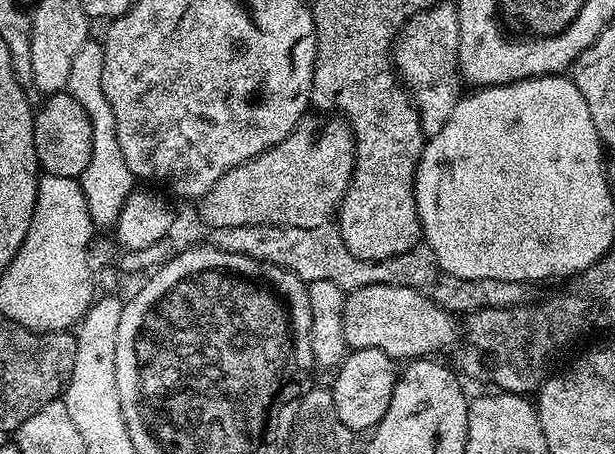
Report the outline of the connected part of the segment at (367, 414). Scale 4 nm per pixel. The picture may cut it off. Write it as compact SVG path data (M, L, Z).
M354 349L346 355L334 376L336 378L333 384L331 383L331 394L339 420L355 434L375 428L387 412L391 394L394 393L397 377L395 362L379 350Z

